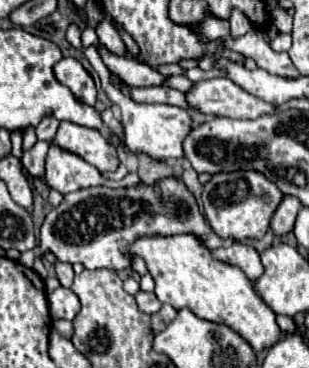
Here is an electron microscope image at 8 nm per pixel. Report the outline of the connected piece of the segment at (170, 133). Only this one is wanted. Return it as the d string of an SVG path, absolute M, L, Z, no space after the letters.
M95 46L85 48L85 56L91 62L91 66L95 68L95 72L101 78L101 86L105 90L105 94L109 96L111 102L119 104L121 108L121 124L123 124L123 144L127 148L127 152L137 154L143 152L149 158L155 160L169 160L169 158L183 158L183 136L187 136L187 132L191 130L191 118L187 114L187 110L179 108L179 106L167 106L167 104L137 104L131 98L123 96L121 90L117 90L111 80L109 80L109 68L103 64L99 52L95 50Z

